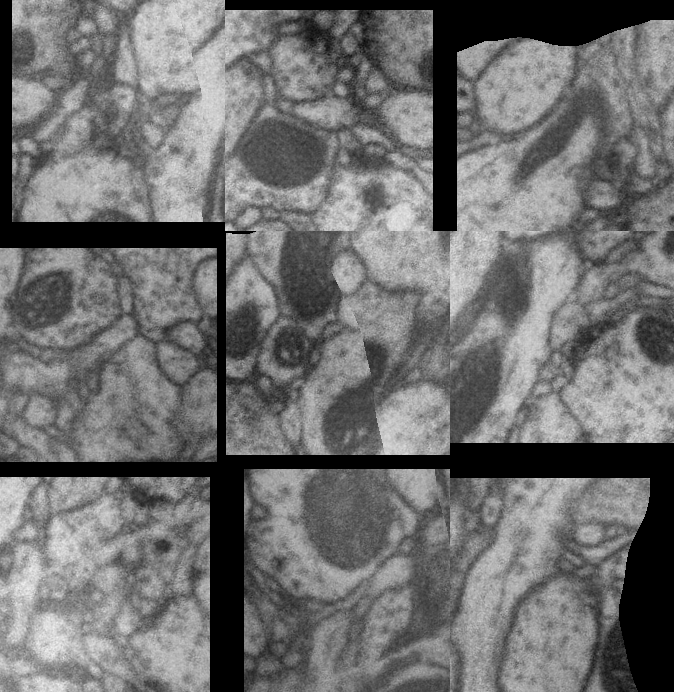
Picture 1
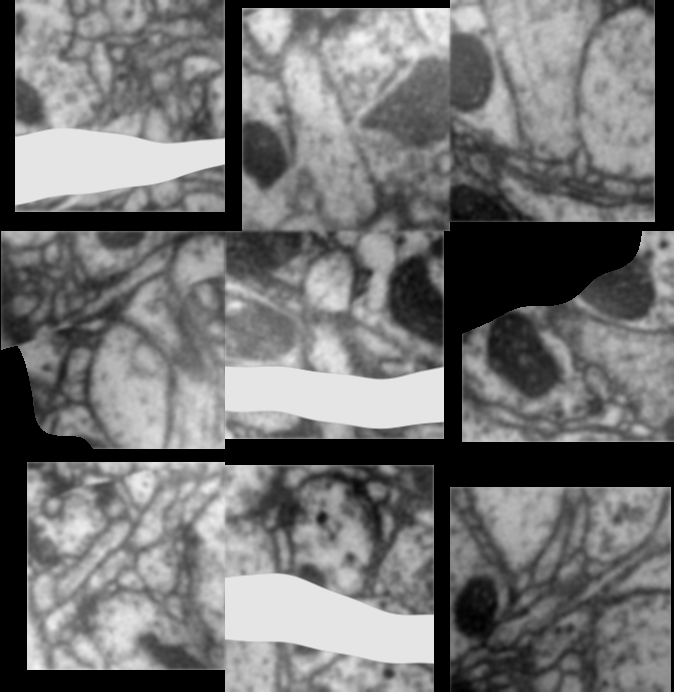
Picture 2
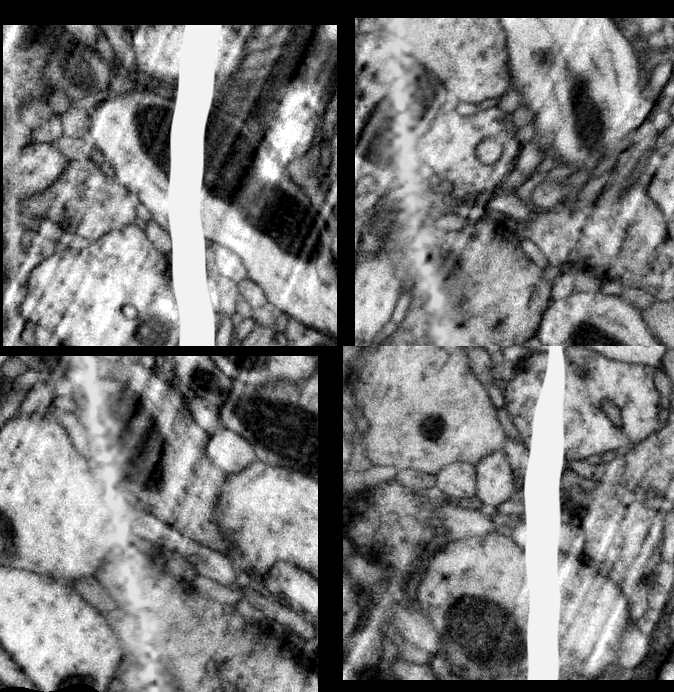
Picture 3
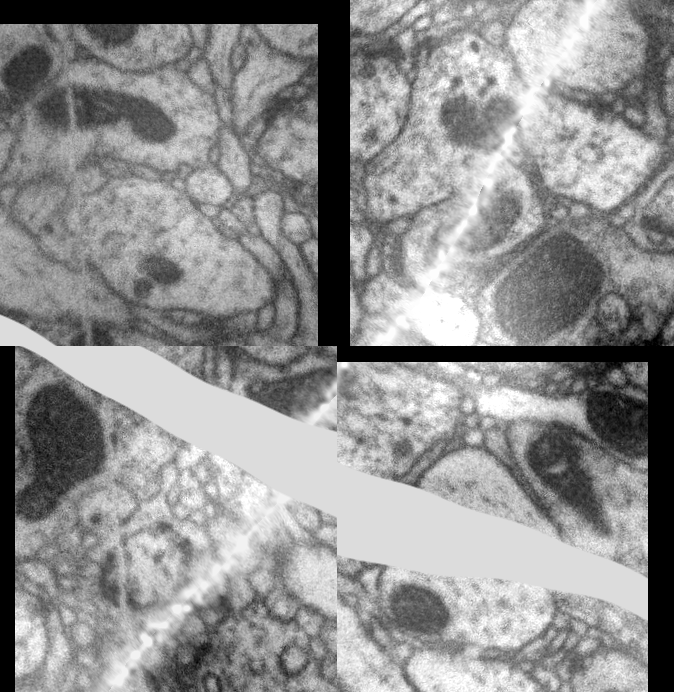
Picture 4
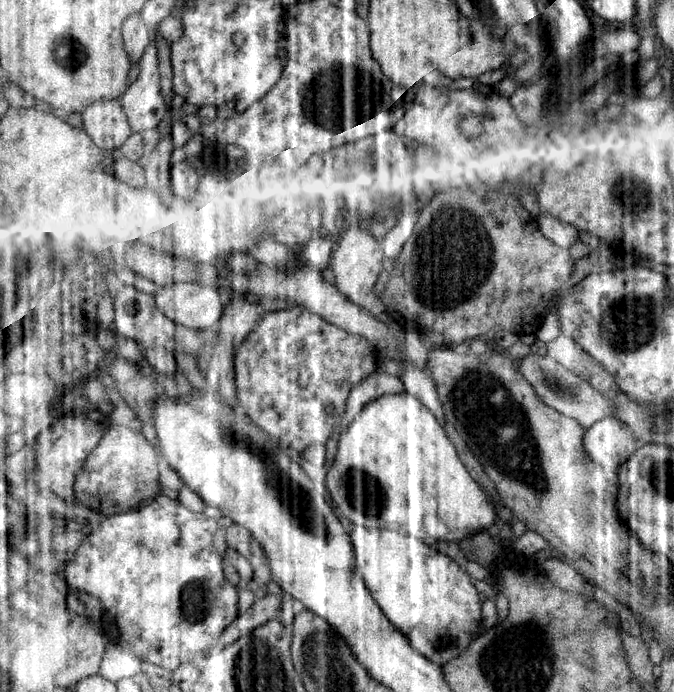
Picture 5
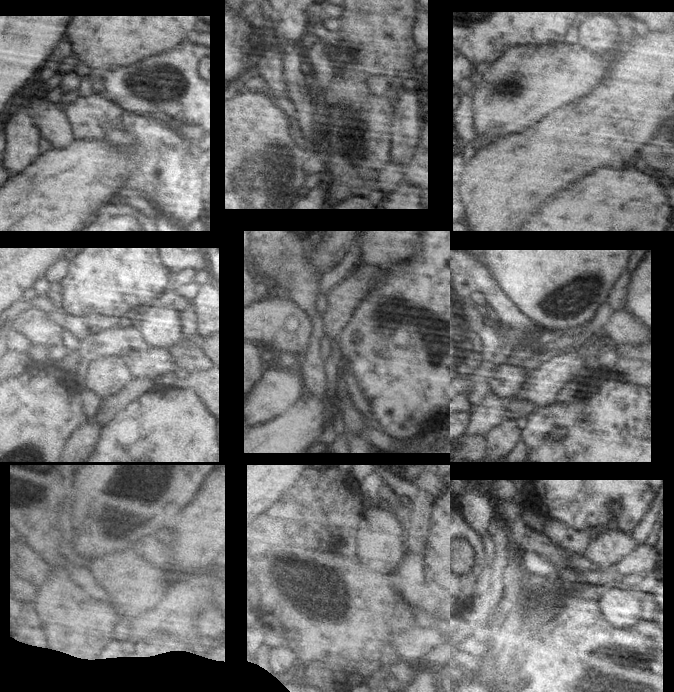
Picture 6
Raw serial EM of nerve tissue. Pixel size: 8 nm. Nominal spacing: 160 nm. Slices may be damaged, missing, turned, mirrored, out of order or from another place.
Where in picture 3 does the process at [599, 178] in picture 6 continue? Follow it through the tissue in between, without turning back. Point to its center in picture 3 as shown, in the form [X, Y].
[37, 511]

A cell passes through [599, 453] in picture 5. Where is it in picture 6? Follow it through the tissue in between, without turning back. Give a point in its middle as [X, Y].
[599, 32]

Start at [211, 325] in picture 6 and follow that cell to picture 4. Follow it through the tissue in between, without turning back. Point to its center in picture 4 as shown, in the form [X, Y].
[355, 241]

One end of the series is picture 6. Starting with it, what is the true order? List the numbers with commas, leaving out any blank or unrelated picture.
6, 2, 4, 5, 3, 1

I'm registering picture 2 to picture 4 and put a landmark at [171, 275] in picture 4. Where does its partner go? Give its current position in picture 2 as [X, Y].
[251, 106]

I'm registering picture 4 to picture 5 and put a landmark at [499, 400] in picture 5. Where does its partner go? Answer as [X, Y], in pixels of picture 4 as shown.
[564, 443]

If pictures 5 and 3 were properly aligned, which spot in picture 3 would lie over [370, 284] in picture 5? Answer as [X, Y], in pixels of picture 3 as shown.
[376, 342]

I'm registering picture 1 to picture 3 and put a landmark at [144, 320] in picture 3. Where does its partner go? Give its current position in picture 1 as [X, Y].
[639, 347]

